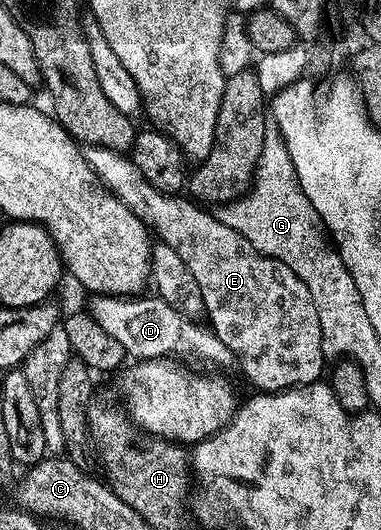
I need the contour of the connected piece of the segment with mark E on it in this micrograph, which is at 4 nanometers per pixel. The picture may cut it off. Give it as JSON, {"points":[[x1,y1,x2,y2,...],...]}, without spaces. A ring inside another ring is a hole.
{"points":[[87,147,85,154,86,161,114,196,120,198,161,243,173,247,188,266,200,286,209,327,220,338,227,353,238,359,243,374,255,384,255,389,285,392,287,388,317,384,323,379,319,315,308,294,308,286,304,286,284,262,260,254,248,238,217,220,213,211,201,212,193,199,156,190,156,186,136,170,129,155,92,147]]}

